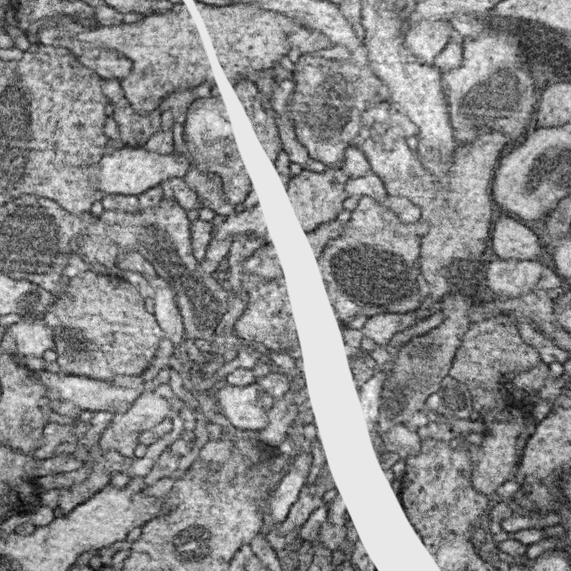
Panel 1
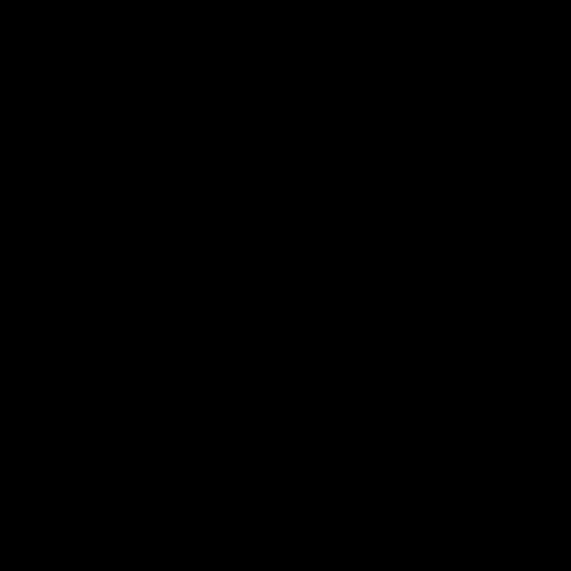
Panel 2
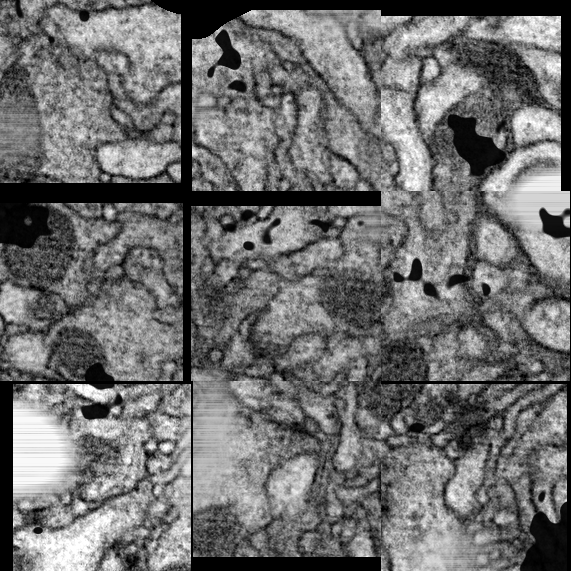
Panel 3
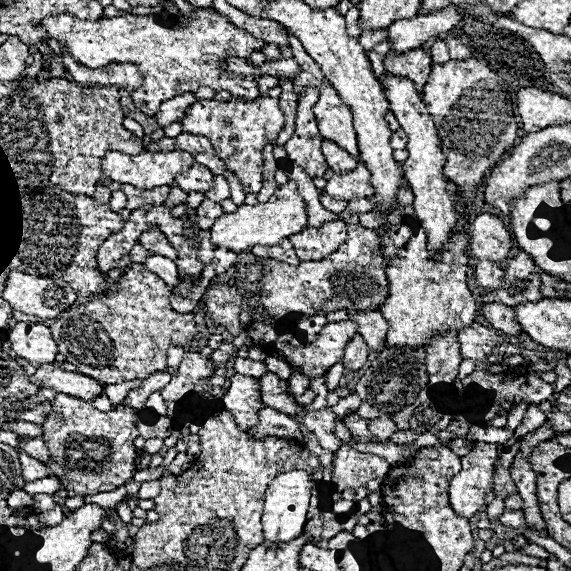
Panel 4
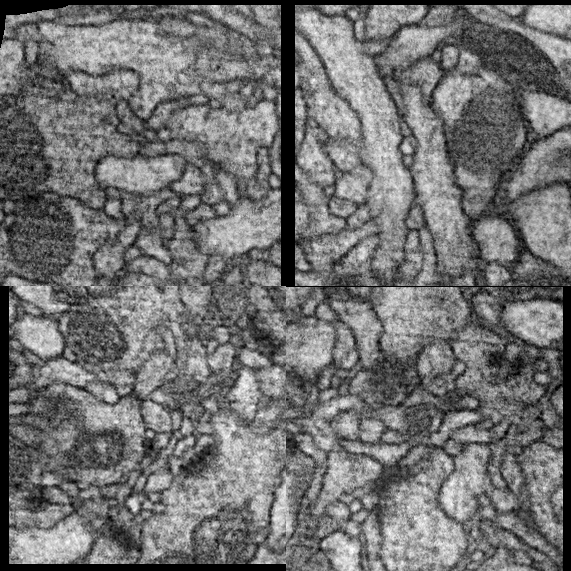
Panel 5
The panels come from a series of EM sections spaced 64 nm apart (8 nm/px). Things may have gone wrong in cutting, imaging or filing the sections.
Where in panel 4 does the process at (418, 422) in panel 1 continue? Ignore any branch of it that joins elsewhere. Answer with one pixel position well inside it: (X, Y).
(382, 428)

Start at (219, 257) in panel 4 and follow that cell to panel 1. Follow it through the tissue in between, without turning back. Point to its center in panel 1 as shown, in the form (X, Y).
(219, 249)

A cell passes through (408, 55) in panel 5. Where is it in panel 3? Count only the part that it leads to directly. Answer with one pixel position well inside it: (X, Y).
(429, 33)

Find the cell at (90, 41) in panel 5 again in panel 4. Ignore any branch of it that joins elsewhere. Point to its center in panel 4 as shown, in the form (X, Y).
(175, 59)

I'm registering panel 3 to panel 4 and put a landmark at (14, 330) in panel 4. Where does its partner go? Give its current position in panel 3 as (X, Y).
(6, 342)

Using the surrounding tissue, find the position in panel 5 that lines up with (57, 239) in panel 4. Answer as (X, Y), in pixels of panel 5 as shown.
(52, 243)

